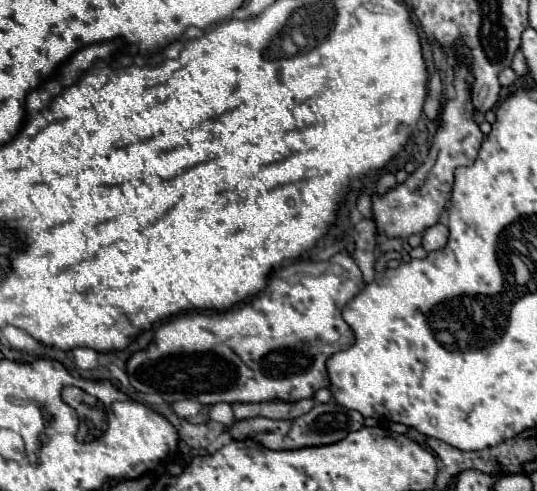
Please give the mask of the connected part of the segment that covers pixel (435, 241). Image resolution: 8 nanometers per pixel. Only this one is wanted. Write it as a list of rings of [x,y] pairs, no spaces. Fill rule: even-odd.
[[[436,224],[436,226],[430,226],[426,232],[424,232],[424,240],[422,240],[422,246],[426,252],[432,252],[432,250],[440,250],[448,244],[448,228],[444,224]]]

